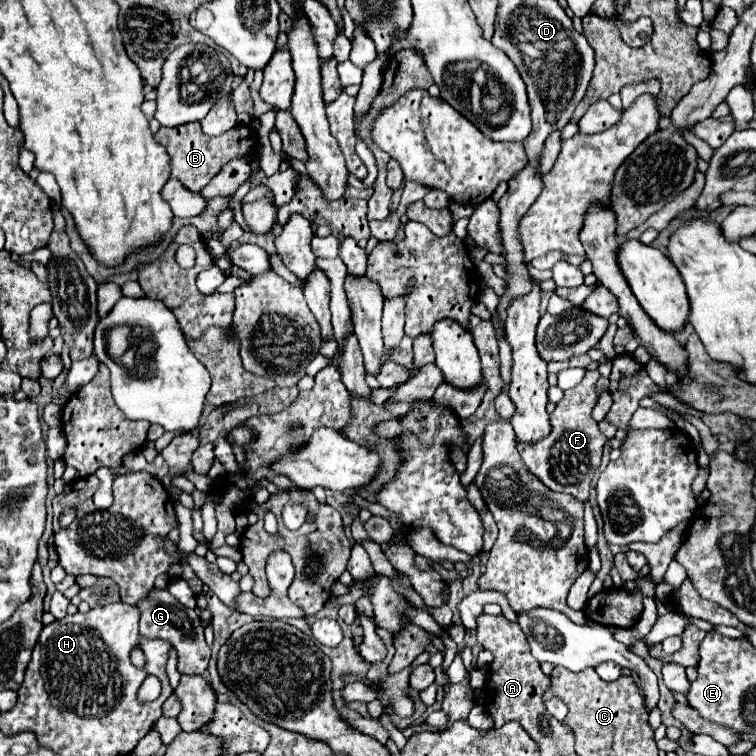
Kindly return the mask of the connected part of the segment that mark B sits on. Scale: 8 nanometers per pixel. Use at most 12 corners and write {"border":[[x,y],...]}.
{"border":[[198,122],[160,128],[172,178],[200,192],[230,160],[260,146],[250,124],[212,138]]}

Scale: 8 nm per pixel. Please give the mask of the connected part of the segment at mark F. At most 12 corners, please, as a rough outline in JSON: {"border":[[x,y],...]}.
{"border":[[598,370],[564,392],[552,432],[516,440],[528,470],[586,502],[606,436]]}

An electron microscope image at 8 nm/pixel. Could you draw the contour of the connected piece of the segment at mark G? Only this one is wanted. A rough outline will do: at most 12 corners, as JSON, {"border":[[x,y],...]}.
{"border":[[152,588],[140,634],[168,640],[180,674],[202,674],[210,648],[194,610]]}

